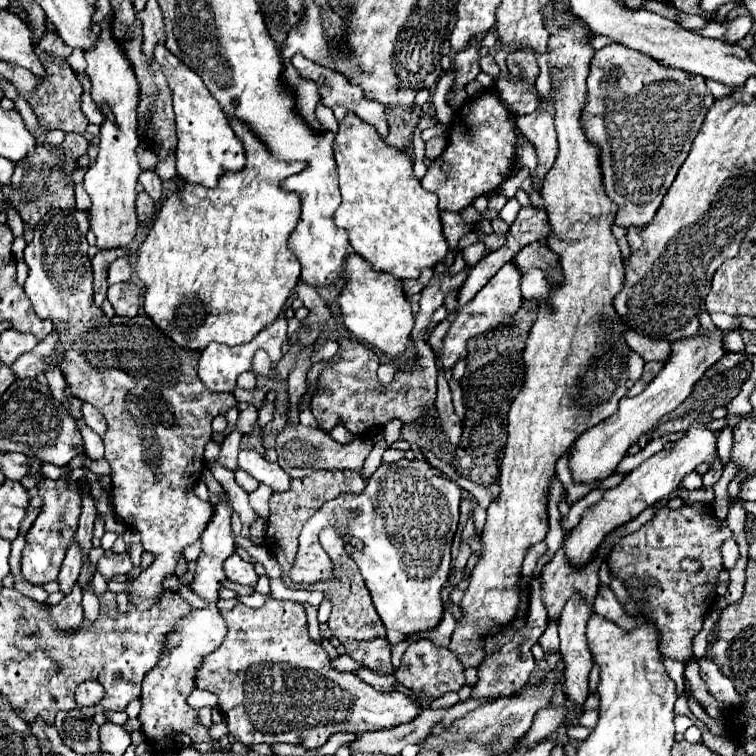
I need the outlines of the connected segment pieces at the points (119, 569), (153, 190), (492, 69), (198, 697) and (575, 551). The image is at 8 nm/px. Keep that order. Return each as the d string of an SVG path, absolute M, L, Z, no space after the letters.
M128 552L102 556L102 558L98 560L98 572L100 572L106 580L110 580L110 576L114 576L114 574L128 574L132 568L134 568L134 564L132 564L132 558L130 558Z
M142 170L138 176L138 184L144 186L144 190L152 196L152 200L160 202L162 200L162 182L154 170Z
M487 54L484 57L480 58L479 63L480 63L481 71L489 73L493 77L496 77L500 72L494 60L494 57L491 56L490 54Z
M194 688L194 692L186 698L186 702L188 702L188 706L192 706L192 708L204 708L204 706L214 708L214 706L218 704L218 698L216 698L212 692L208 692L208 690L198 690L198 688Z
M692 422L690 428L684 432L684 438L676 440L670 450L662 450L662 452L654 454L652 458L648 458L646 462L642 462L638 468L634 468L616 488L610 488L598 504L590 506L584 512L580 524L570 532L570 538L564 544L568 560L574 562L576 566L590 562L592 554L596 552L596 548L600 546L602 538L608 532L612 532L614 528L636 518L646 506L650 506L650 504L666 498L668 494L672 494L682 484L684 476L694 472L696 466L708 464L708 468L712 468L716 454L718 454L716 442L718 442L718 432L706 428L704 422Z

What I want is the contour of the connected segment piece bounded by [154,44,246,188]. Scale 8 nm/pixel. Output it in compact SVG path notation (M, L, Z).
M158 44L154 50L154 58L160 62L162 72L168 80L174 100L174 114L176 114L176 132L178 132L178 146L176 146L176 172L190 184L202 184L206 188L214 188L220 174L224 170L238 170L244 166L244 146L238 136L232 132L226 114L222 112L216 98L204 88L204 82L196 72L192 72L184 62L176 60L172 52L164 44Z

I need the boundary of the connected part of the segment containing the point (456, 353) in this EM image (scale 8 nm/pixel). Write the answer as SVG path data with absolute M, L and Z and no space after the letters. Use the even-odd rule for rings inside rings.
M508 262L504 264L492 278L490 282L462 308L462 312L458 314L458 318L452 322L450 330L448 330L448 336L444 338L444 348L440 350L440 362L444 368L454 368L454 364L460 360L460 358L466 358L466 340L472 338L472 336L478 336L490 328L496 328L500 324L506 324L512 314L520 308L522 304L522 294L520 294L520 284L518 284L518 278L520 278L520 272L518 268Z

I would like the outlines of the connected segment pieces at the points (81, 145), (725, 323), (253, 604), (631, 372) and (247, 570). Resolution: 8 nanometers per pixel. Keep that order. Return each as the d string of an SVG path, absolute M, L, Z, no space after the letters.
M66 134L66 140L60 144L60 148L64 148L64 152L72 152L76 158L86 154L86 146L88 146L88 142L80 134Z
M714 312L714 324L720 330L738 330L738 322L730 316L730 314L722 314L722 312Z
M254 592L252 596L244 596L244 598L236 598L238 602L250 606L250 608L260 608L266 600L270 598L270 594L260 594L260 592Z
M630 352L626 363L626 375L632 382L638 381L644 369L644 360L636 354L636 352Z
M232 554L230 558L226 558L224 572L226 572L228 580L238 582L238 584L250 584L250 586L254 586L256 580L258 580L258 576L254 572L254 566L250 562L244 562L238 554Z

